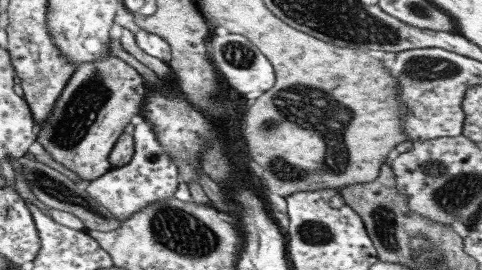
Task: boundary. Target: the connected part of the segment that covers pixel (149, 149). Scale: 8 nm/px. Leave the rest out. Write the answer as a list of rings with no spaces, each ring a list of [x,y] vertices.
[[[139,115],[133,120],[134,151],[131,160],[119,168],[110,168],[105,176],[98,176],[86,185],[87,194],[96,200],[99,206],[105,207],[119,222],[127,220],[134,212],[140,211],[140,208],[148,204],[173,197],[172,194],[179,182],[178,168],[163,152],[152,126],[143,117],[139,118]]]

